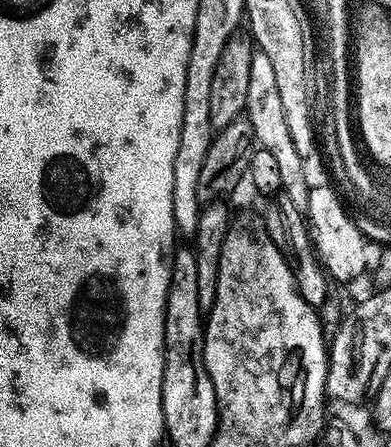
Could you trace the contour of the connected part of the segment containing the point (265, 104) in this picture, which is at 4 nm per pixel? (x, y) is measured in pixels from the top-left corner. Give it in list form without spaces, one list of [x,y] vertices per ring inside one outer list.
[[[260,51],[254,52],[251,59],[251,84],[247,86],[245,113],[253,128],[256,144],[260,148],[271,151],[271,155],[275,155],[284,196],[289,197],[297,209],[305,211],[311,188],[311,181],[305,178],[307,165],[302,161],[299,151],[295,151],[295,143],[287,132],[287,118],[283,116],[283,102],[279,99],[279,86],[275,83],[275,70],[271,59]]]

